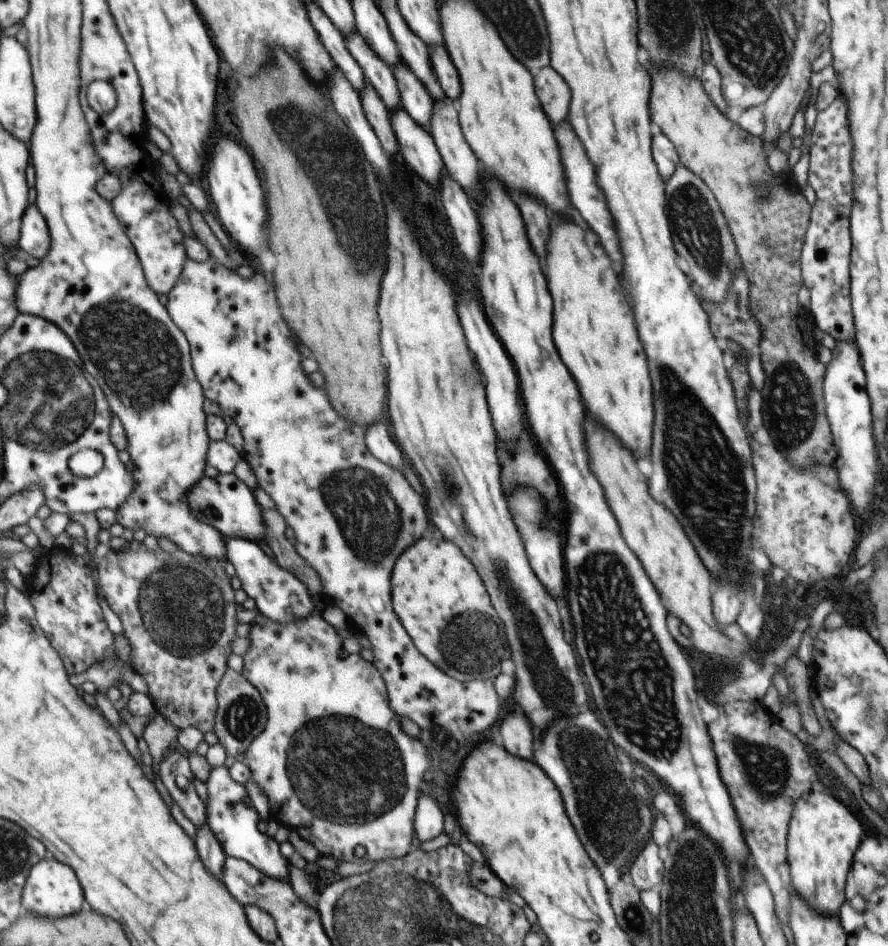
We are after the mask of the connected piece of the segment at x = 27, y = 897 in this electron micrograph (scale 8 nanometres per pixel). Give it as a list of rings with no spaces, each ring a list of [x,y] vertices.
[[[47,858],[31,869],[31,876],[27,879],[23,891],[22,904],[25,906],[25,911],[31,915],[35,913],[42,917],[59,918],[79,912],[85,904],[85,894],[71,866],[59,862],[57,858]]]

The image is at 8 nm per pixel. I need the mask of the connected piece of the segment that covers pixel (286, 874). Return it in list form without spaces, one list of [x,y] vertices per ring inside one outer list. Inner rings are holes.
[[[213,767],[210,779],[205,784],[208,793],[207,823],[214,830],[228,856],[247,861],[262,873],[275,878],[275,880],[289,880],[290,882],[292,870],[290,869],[289,859],[282,853],[280,844],[275,842],[270,832],[263,833],[259,830],[261,818],[259,818],[259,814],[257,814],[253,805],[245,806],[245,804],[241,804],[243,798],[247,796],[245,784],[235,782],[231,778],[229,770],[225,767]]]

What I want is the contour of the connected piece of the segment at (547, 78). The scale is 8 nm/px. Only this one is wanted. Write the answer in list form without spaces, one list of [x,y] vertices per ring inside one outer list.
[[[541,68],[535,74],[535,84],[539,84],[539,100],[543,100],[543,108],[547,108],[547,116],[557,124],[567,116],[569,106],[569,88],[563,78],[551,68]]]

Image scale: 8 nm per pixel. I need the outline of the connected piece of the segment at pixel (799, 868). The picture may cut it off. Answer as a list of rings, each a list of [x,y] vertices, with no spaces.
[[[825,791],[804,792],[795,801],[788,822],[786,834],[786,853],[789,865],[791,892],[797,893],[810,907],[824,915],[835,916],[841,903],[845,902],[844,886],[846,876],[854,862],[855,852],[858,850],[861,840],[861,826],[855,820],[855,816],[833,796],[825,794]]]

